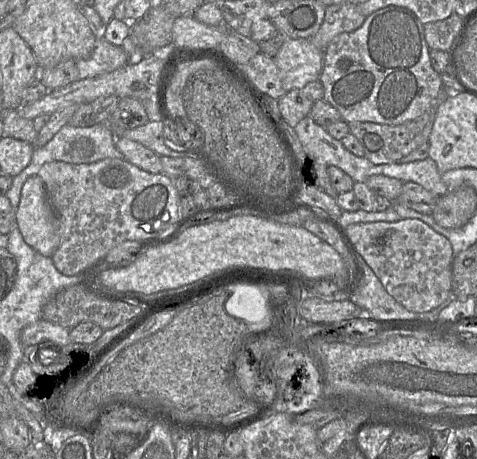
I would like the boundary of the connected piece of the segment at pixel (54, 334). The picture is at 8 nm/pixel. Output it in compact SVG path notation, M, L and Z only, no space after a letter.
M40 319L26 326L20 334L20 341L24 347L37 345L43 342L52 342L58 348L72 343L69 337L70 330L52 322Z

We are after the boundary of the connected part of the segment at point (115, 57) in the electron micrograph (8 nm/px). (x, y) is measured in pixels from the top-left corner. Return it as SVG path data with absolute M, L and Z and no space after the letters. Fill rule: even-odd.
M99 36L94 50L87 59L76 60L79 80L111 73L130 62L130 57L121 46L115 46Z

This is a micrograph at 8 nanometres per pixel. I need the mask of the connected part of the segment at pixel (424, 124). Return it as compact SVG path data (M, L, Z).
M444 87L440 96L421 116L400 125L386 125L373 122L352 122L349 124L350 133L353 134L364 150L364 156L375 165L397 163L401 158L428 142L436 113L440 104L447 98Z

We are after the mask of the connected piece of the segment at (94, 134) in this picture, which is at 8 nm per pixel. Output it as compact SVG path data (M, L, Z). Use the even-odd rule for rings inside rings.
M106 123L90 127L74 127L67 124L46 145L34 149L29 165L12 178L12 185L5 195L10 200L12 208L16 211L20 203L23 184L29 177L36 175L45 163L62 161L71 164L88 164L106 158L125 160L124 155L116 148L115 135Z

